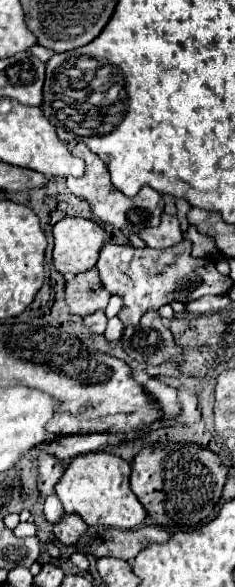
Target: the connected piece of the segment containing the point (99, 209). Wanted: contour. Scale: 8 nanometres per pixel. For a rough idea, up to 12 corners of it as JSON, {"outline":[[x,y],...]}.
{"outline":[[84,143],[86,161],[68,189],[118,231],[156,227],[164,199],[152,187],[126,197],[110,183],[106,163]]}

